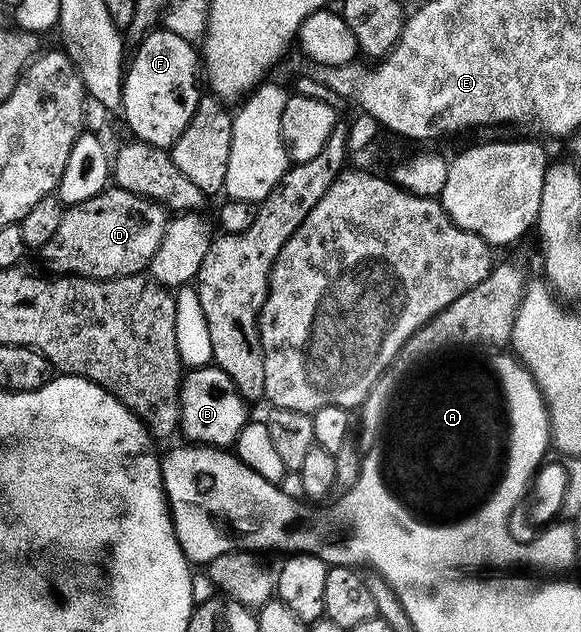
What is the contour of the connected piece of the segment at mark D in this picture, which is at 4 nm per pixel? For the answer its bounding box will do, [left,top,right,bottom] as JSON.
[41,186,168,280]

